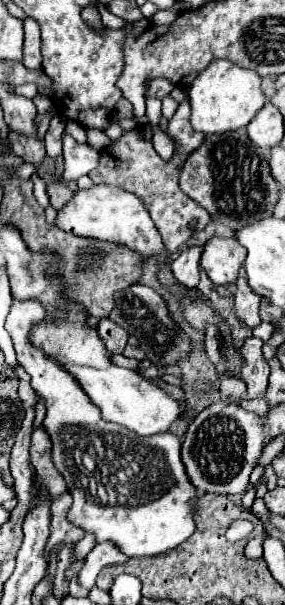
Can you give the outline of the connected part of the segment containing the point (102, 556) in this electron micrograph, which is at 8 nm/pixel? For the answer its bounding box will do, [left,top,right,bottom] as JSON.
[79,543,127,589]

